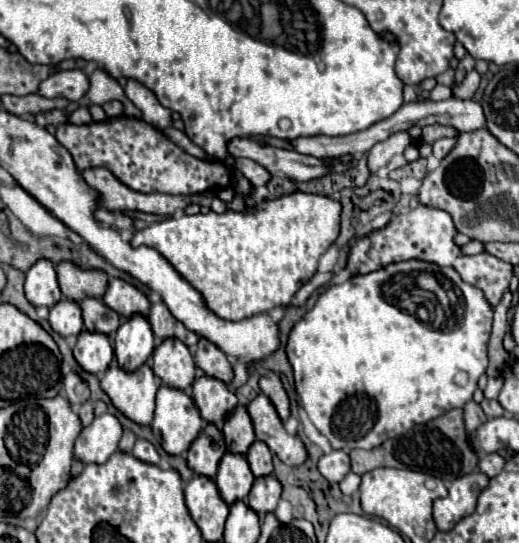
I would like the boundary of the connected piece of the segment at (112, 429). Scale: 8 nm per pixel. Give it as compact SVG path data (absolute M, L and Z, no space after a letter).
M103 413L93 419L91 425L83 427L75 441L75 457L85 463L105 463L119 445L121 423L115 415Z

